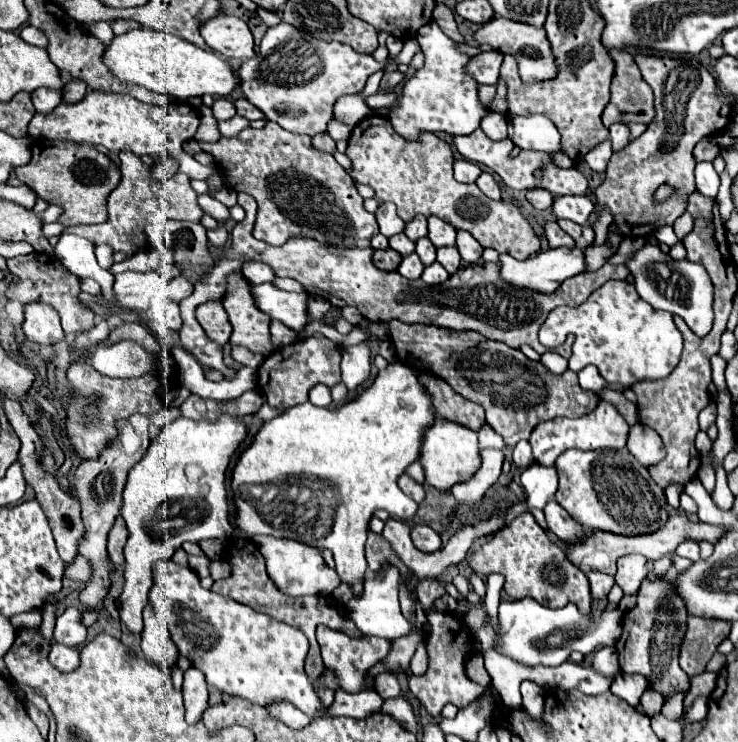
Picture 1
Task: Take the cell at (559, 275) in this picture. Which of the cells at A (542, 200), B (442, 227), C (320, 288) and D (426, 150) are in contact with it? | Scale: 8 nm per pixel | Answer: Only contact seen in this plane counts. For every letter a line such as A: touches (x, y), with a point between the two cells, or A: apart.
A: apart
B: apart
C: touches (531, 289)
D: touches (518, 258)

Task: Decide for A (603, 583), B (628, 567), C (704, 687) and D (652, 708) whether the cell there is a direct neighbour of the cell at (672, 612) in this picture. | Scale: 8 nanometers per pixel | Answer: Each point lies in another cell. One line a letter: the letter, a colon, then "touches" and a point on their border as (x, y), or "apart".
A: apart
B: touches (640, 584)
C: touches (689, 686)
D: touches (658, 691)

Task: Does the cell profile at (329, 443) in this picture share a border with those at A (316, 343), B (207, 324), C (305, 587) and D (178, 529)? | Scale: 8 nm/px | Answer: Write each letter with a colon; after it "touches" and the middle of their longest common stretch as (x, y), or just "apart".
A: touches (295, 404)
B: apart
C: touches (288, 538)
D: touches (229, 496)

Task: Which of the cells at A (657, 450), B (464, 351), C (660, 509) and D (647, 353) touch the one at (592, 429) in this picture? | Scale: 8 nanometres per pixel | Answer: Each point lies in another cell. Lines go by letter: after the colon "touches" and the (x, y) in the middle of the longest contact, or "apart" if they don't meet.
A: touches (626, 437)
B: touches (563, 416)
C: touches (587, 450)
D: apart

